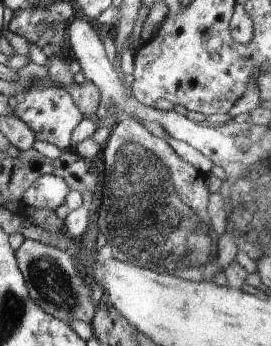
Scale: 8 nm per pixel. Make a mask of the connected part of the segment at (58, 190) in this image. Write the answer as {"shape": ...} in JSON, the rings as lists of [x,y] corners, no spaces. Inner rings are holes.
{"shape":[[[42,175],[26,188],[23,194],[22,203],[37,209],[49,209],[54,211],[65,203],[65,198],[69,195],[70,189],[67,183],[60,177]]]}

